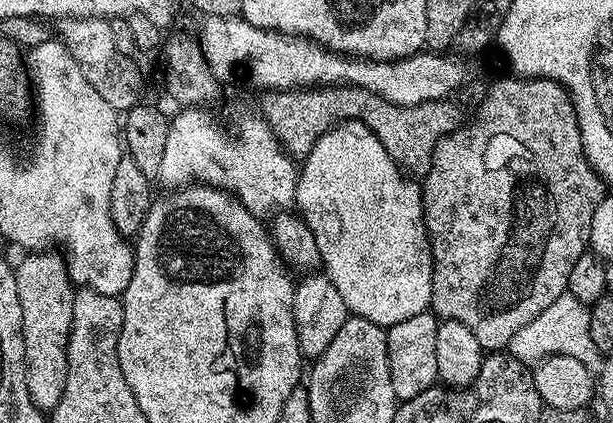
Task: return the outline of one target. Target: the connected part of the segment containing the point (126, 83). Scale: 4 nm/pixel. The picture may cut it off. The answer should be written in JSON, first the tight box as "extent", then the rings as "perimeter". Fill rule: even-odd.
{"extent":[58,19,143,113],"perimeter":[[[63,19],[58,25],[61,42],[69,49],[73,61],[81,69],[85,81],[97,89],[98,95],[105,100],[116,113],[132,111],[140,106],[143,99],[143,71],[134,62],[132,56],[117,49],[115,34],[106,19]]]}

